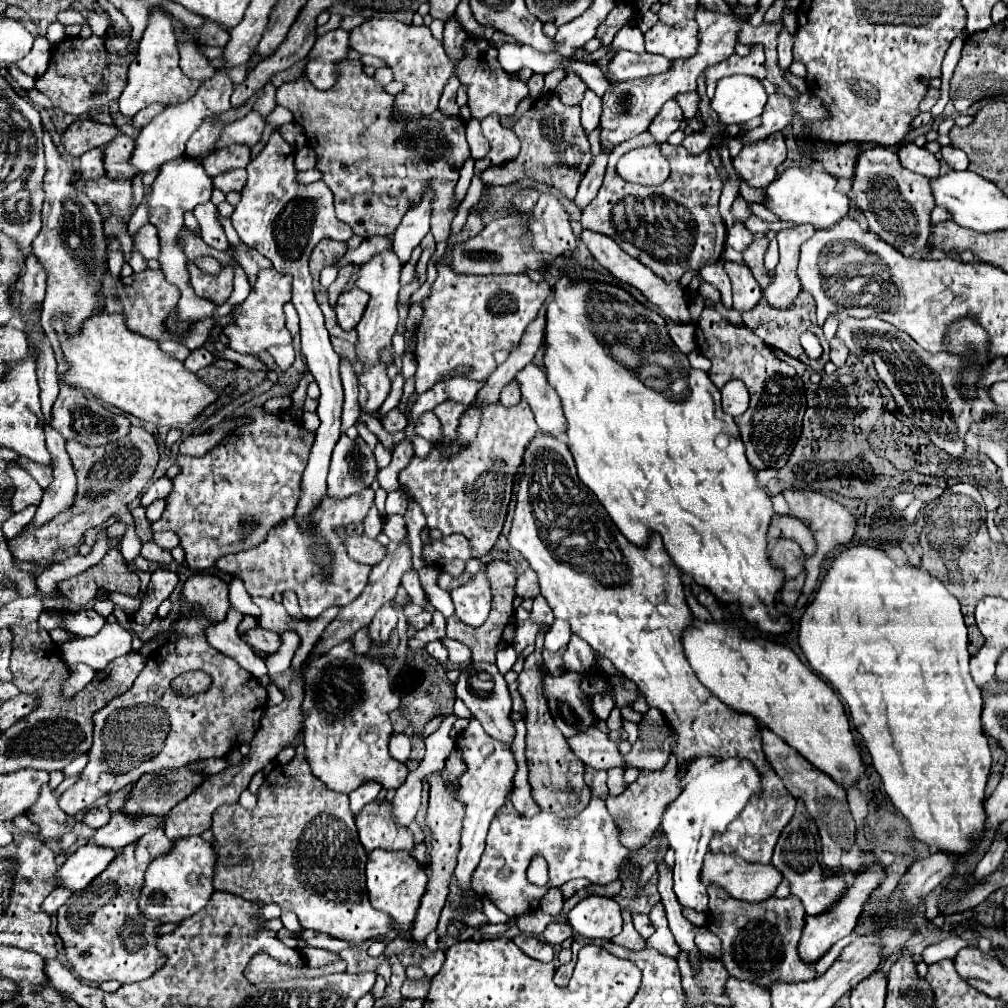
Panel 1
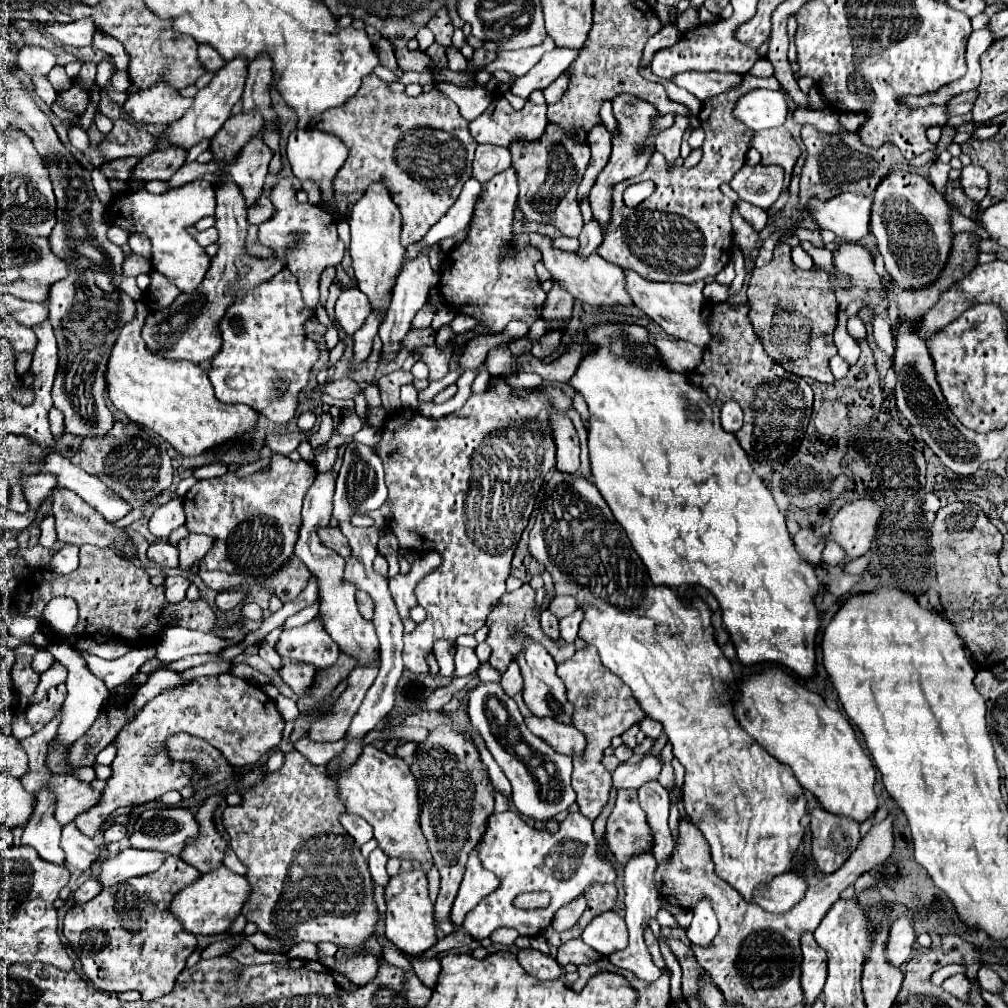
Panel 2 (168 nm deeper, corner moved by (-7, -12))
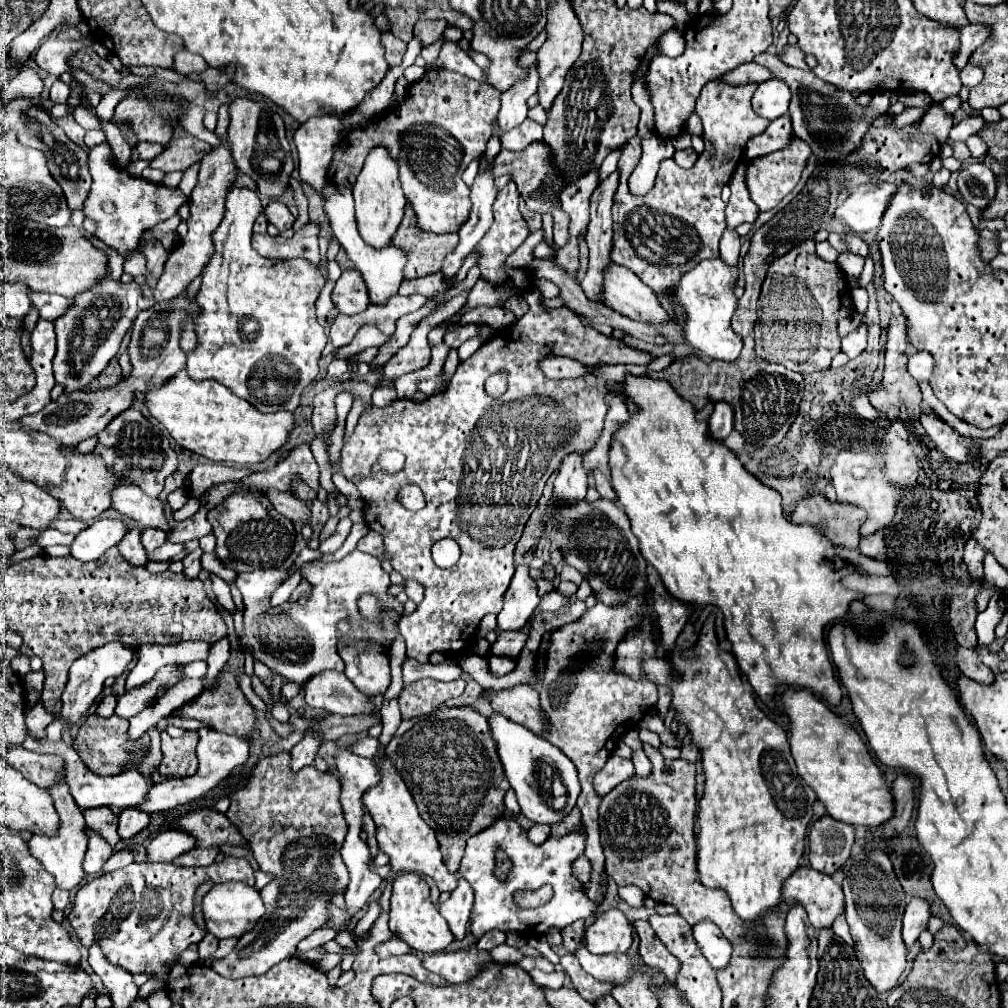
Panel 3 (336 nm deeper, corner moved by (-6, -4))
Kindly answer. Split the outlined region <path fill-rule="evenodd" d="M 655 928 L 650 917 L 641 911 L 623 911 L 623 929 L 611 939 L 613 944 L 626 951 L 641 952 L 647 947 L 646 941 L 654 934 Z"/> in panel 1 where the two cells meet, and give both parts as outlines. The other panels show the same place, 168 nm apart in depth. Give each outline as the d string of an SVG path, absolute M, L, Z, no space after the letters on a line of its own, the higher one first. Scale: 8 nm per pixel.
M623 911L623 929L620 934L611 939L613 944L623 947L626 951L641 952L647 947L646 941L634 929L633 915L631 911Z
M641 911L632 912L634 929L638 931L638 934L642 936L643 940L649 941L650 936L654 934L655 928L652 924L650 917L647 914L641 913Z

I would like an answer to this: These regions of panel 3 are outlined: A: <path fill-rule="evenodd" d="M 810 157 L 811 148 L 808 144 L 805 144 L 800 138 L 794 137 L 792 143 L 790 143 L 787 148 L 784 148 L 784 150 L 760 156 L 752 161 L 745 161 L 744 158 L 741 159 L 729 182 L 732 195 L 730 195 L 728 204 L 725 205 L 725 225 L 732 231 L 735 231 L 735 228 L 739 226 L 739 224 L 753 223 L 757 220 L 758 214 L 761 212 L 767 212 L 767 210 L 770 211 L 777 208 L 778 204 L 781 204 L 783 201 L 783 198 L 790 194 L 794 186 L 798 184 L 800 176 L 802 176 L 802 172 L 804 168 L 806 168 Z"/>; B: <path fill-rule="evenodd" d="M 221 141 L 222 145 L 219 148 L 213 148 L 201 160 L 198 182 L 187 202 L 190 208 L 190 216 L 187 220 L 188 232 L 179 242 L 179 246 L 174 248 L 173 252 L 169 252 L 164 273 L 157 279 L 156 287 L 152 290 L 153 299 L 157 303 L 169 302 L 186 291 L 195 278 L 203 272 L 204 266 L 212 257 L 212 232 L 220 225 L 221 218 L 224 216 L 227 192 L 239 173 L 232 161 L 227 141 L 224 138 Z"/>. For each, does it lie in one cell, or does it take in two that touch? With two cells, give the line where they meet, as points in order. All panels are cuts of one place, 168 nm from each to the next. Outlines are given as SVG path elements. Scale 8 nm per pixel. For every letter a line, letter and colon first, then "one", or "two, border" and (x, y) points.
A: two, border (747, 161), (745, 181), (748, 194), (760, 212)
B: one

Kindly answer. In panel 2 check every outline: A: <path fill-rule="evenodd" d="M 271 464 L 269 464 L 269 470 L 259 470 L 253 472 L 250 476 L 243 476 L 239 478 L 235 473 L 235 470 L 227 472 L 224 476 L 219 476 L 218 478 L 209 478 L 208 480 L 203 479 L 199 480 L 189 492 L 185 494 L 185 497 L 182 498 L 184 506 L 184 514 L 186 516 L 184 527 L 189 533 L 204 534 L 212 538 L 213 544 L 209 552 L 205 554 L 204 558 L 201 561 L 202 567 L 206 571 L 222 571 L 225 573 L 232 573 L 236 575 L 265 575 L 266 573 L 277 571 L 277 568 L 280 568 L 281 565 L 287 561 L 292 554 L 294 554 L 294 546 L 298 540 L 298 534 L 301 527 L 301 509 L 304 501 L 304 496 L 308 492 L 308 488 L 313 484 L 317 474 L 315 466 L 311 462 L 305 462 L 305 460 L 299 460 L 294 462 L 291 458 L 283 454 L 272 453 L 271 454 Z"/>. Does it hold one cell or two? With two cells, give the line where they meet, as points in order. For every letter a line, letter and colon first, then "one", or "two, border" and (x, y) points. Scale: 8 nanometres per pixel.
A: one

